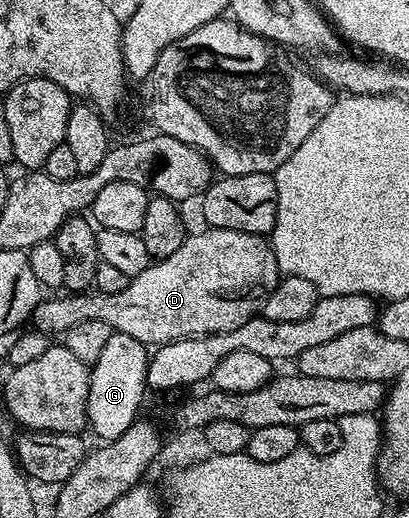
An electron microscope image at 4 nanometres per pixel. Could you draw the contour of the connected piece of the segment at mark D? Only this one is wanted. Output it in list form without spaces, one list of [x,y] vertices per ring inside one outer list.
[[[201,228],[198,234],[190,233],[183,240],[183,244],[179,244],[179,249],[173,255],[166,258],[158,258],[143,272],[139,272],[139,276],[129,279],[127,288],[123,288],[123,292],[115,292],[108,294],[102,290],[93,288],[86,293],[62,293],[60,296],[42,297],[41,303],[33,310],[31,326],[34,326],[41,334],[57,334],[63,336],[68,330],[73,328],[75,324],[81,324],[83,320],[103,320],[109,325],[110,331],[114,334],[122,334],[123,336],[131,336],[134,340],[139,340],[146,348],[156,348],[158,346],[167,345],[171,341],[177,341],[180,338],[203,337],[206,334],[217,334],[231,332],[240,325],[245,324],[253,317],[259,314],[262,304],[267,300],[269,293],[275,289],[279,281],[279,271],[277,269],[277,261],[275,260],[275,252],[273,251],[270,239],[268,237],[252,234],[251,232],[235,232],[231,228]]]

